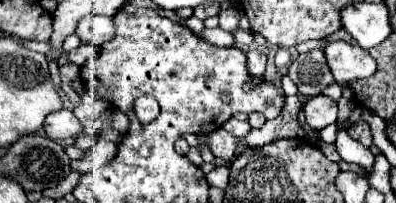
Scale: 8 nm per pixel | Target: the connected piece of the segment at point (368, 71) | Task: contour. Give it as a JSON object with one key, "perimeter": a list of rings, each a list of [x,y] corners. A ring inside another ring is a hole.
{"perimeter":[[[330,42],[324,48],[324,54],[336,82],[354,82],[360,78],[368,78],[376,72],[374,58],[358,44]]]}

